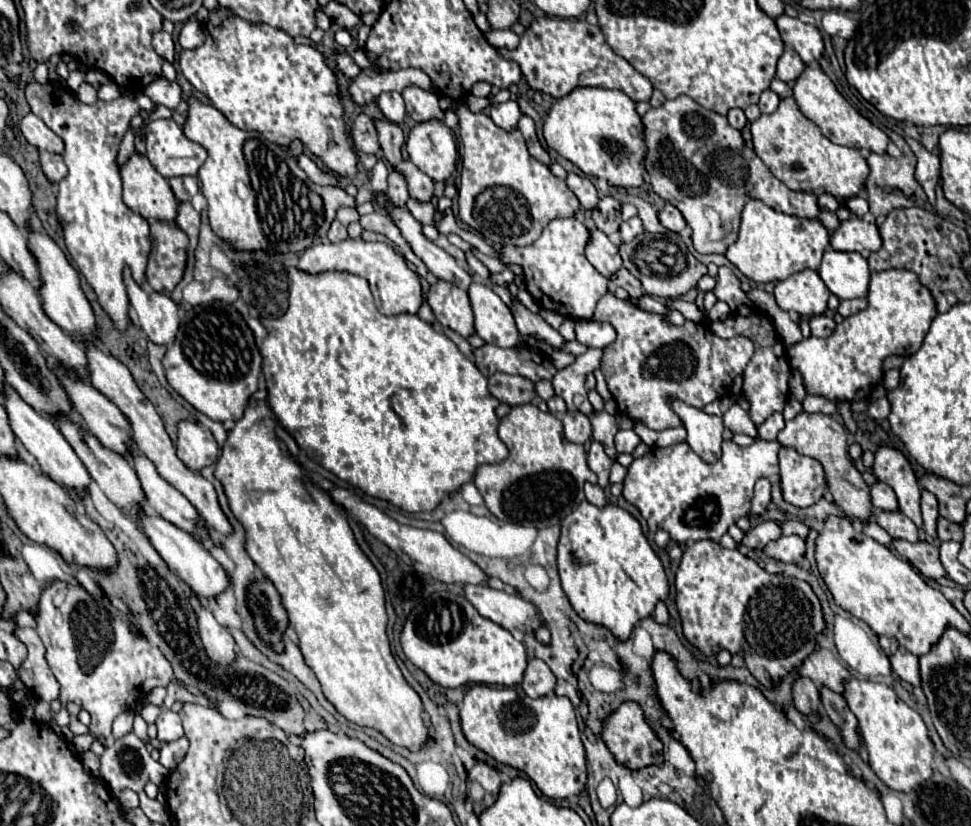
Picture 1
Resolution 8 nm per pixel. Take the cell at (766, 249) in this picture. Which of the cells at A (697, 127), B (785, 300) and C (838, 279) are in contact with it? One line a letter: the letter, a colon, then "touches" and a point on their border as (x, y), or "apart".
A: touches (776, 211)
B: touches (797, 271)
C: touches (821, 257)

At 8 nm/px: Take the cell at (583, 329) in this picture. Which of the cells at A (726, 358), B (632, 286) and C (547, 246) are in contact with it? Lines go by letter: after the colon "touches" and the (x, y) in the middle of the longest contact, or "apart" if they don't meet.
A: touches (612, 327)
B: apart
C: touches (582, 320)

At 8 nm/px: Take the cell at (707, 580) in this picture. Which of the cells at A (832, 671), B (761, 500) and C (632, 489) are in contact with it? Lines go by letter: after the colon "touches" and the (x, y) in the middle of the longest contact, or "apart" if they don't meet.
A: touches (806, 657)
B: apart
C: touches (701, 539)

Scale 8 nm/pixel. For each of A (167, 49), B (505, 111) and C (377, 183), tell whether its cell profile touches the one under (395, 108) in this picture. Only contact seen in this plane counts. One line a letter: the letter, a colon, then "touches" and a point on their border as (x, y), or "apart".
A: apart
B: apart
C: apart

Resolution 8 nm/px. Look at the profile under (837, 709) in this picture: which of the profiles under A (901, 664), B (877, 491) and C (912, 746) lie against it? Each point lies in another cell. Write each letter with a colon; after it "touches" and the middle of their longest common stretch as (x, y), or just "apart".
A: apart
B: apart
C: touches (850, 709)

